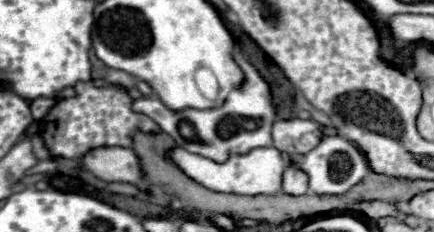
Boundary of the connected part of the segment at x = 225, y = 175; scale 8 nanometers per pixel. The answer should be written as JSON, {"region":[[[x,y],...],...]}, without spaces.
{"region":[[[176,147],[170,153],[172,161],[194,181],[200,185],[212,189],[212,191],[222,191],[222,193],[236,193],[236,195],[274,195],[276,191],[282,189],[282,173],[284,173],[284,159],[280,151],[274,147],[264,147],[250,151],[248,155],[232,155],[226,163],[212,163],[210,159],[204,159],[202,155],[194,155],[184,151],[182,147]]]}

